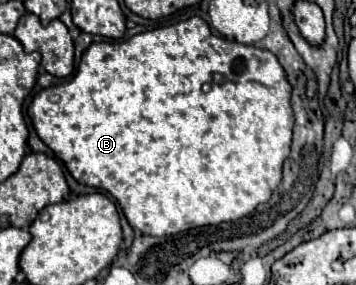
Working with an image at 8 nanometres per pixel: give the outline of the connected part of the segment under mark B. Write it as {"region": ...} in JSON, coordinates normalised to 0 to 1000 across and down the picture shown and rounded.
{"region":[[[539,60],[494,88],[388,116],[365,130],[360,144],[258,151],[230,193],[213,263],[191,291],[135,305],[118,326],[107,326],[79,375],[79,404],[90,411],[90,432],[112,488],[157,537],[157,551],[185,579],[185,593],[219,642],[298,663],[343,726],[371,804],[399,811],[404,825],[449,832],[449,825],[489,825],[506,811],[528,811],[545,796],[663,775],[697,754],[702,740],[713,740],[730,712],[747,712],[758,698],[764,670],[787,649],[798,558],[809,558],[815,544],[820,446],[826,446],[815,326],[820,326],[820,298],[809,291],[809,270],[770,186],[747,172],[725,172],[713,158],[680,158],[680,151],[612,130],[590,116],[590,95],[573,67]]]}

